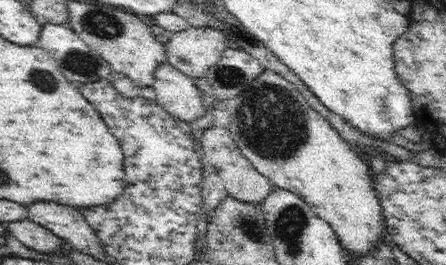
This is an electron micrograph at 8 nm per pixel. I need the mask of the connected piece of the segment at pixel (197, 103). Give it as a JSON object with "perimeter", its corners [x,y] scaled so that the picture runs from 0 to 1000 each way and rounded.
{"perimeter":[[[370,234],[354,257],[341,325],[352,392],[395,453],[428,468],[473,423],[439,306],[383,242]]]}

